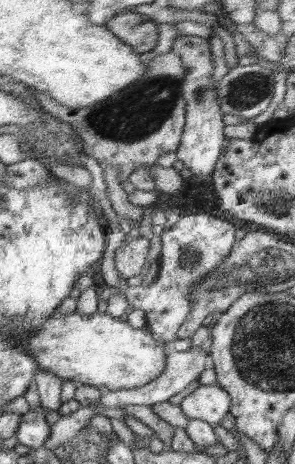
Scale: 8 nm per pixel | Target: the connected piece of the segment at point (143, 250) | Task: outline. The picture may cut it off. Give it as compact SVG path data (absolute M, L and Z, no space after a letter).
M141 235L137 239L124 243L115 251L114 262L116 270L123 279L130 279L132 276L139 276L146 264L150 250L150 239Z

